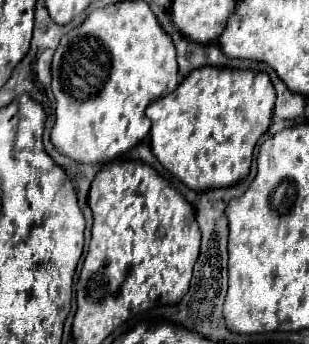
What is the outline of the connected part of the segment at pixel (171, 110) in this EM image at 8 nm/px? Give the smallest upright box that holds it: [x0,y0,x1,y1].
[145,67,275,191]

